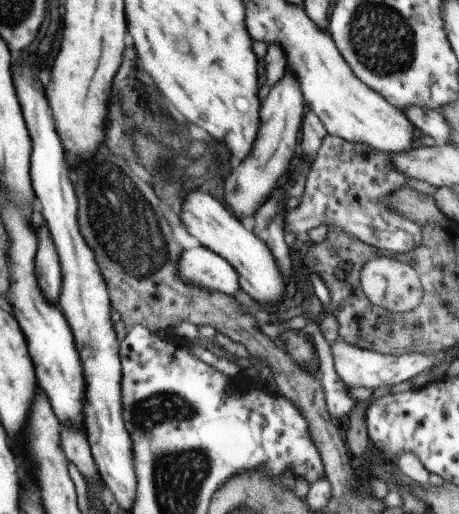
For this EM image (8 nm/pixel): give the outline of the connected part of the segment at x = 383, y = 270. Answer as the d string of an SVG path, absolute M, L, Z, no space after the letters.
M378 257L368 260L360 272L360 285L366 298L373 305L378 305L393 313L405 313L414 310L423 298L423 287L416 269L400 260Z

